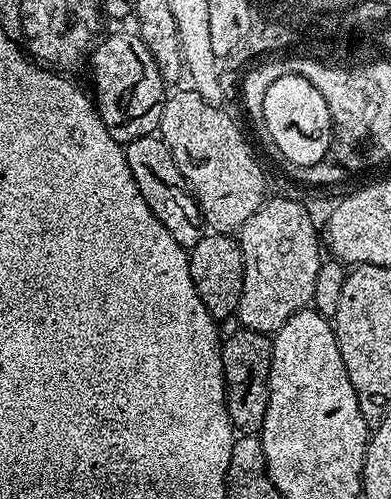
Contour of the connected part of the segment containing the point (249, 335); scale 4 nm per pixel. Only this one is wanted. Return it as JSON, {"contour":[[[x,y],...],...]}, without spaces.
{"contour":[[[239,327],[236,330],[231,338],[223,341],[223,378],[227,384],[227,410],[231,424],[240,434],[255,435],[262,430],[269,403],[272,338],[252,329]]]}

